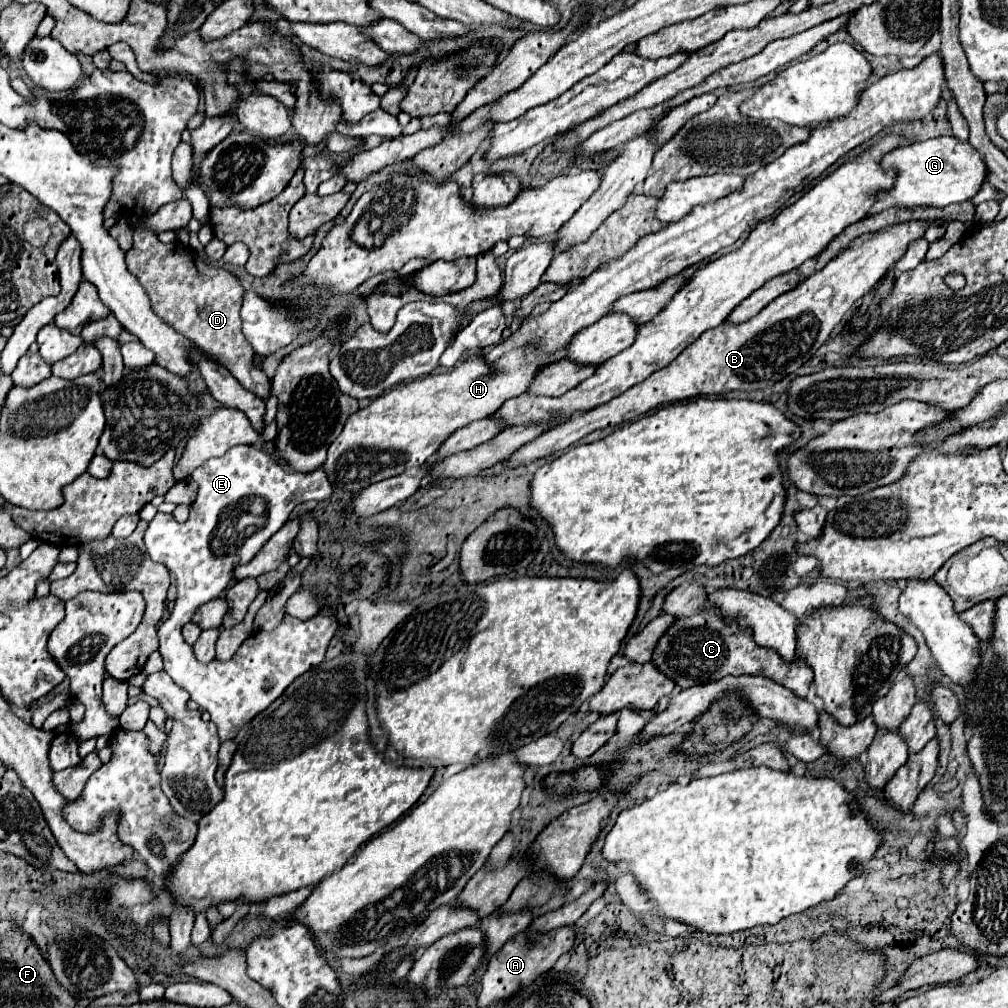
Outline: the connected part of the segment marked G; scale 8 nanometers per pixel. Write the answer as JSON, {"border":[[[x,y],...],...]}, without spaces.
{"border":[[[936,137],[930,141],[912,143],[888,153],[882,159],[884,167],[896,167],[900,171],[896,185],[890,191],[878,195],[878,201],[894,201],[900,207],[944,207],[972,199],[986,183],[988,167],[978,151],[956,137]]]}

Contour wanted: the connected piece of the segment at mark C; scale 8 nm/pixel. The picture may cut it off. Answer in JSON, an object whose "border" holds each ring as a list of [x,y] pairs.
{"border":[[[682,583],[674,591],[670,591],[664,603],[664,613],[670,613],[680,619],[676,619],[676,623],[658,641],[652,655],[652,663],[664,675],[676,679],[676,685],[680,689],[702,685],[710,679],[716,681],[726,675],[762,675],[788,687],[796,695],[806,697],[808,687],[812,683],[812,669],[806,665],[806,661],[794,657],[794,661],[786,663],[774,649],[756,645],[752,639],[752,631],[742,629],[736,619],[724,617],[722,611],[708,601],[706,589],[700,583]]]}

